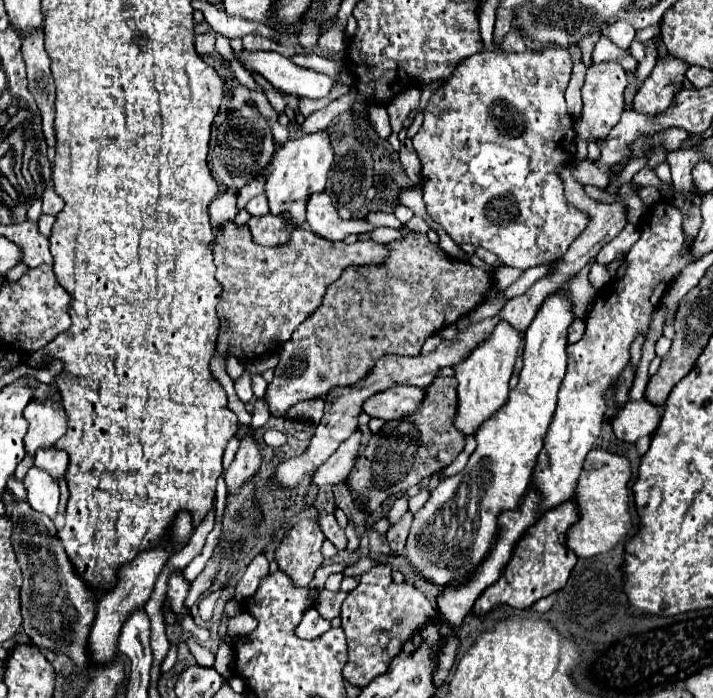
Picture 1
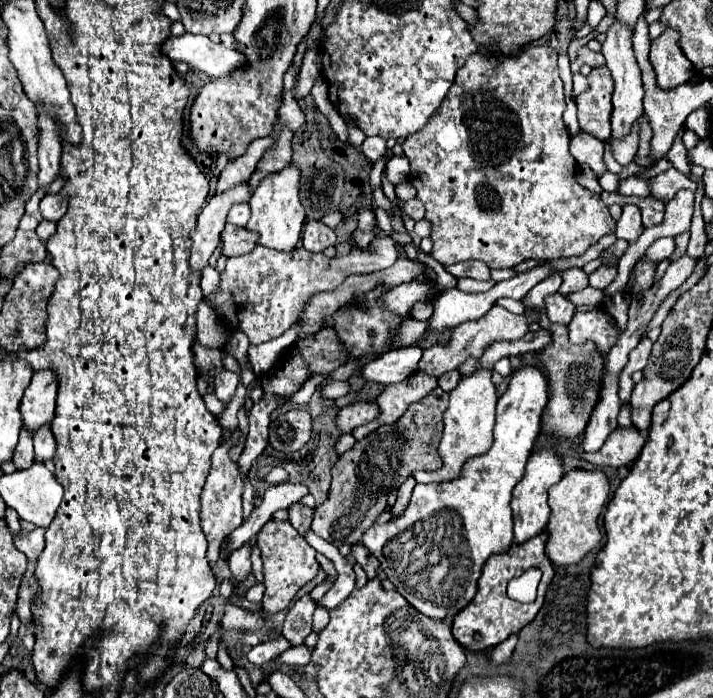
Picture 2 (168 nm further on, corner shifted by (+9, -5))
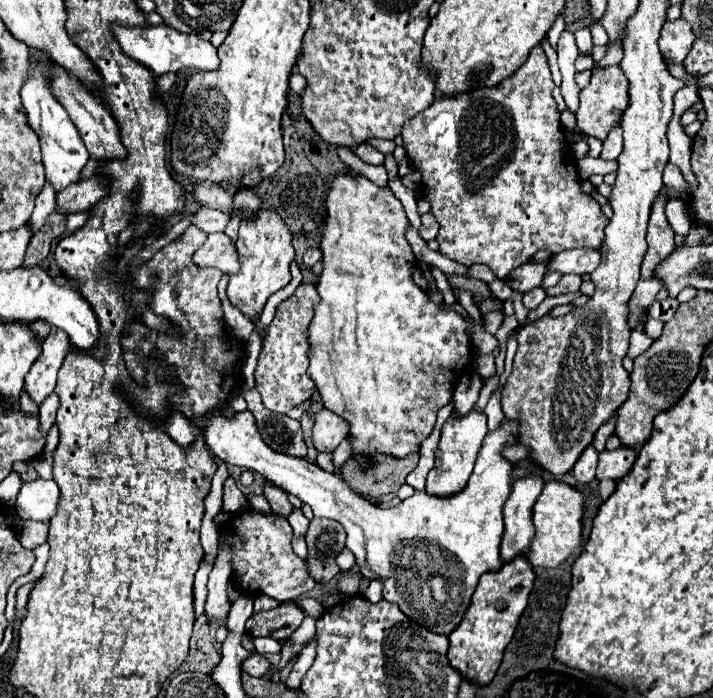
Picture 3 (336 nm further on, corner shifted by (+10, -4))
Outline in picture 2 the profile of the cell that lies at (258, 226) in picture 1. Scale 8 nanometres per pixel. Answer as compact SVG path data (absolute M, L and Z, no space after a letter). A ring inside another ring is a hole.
M225 225L221 233L221 255L223 257L247 255L255 249L255 241L257 241L257 233L235 225Z

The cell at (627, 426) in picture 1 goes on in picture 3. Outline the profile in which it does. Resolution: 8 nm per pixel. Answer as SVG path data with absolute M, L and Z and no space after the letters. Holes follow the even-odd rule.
M620 446L616 450L602 450L596 476L600 480L604 478L620 480L632 468L634 460L636 460L636 452L634 448L628 448L628 446Z

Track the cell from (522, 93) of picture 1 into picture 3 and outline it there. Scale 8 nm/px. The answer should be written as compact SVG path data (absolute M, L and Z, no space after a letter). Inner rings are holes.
M534 46L528 60L508 78L504 78L498 86L494 88L472 88L472 90L464 90L456 96L438 96L424 112L416 114L408 124L404 124L402 128L402 138L404 138L404 148L408 158L412 160L414 168L422 174L422 196L430 202L432 206L432 214L436 216L438 224L440 224L440 232L436 236L436 242L440 244L440 252L464 266L470 264L486 264L492 268L492 272L498 278L508 276L508 272L512 268L518 268L522 264L526 264L536 252L546 250L548 254L560 254L564 250L572 250L572 248L592 248L598 250L604 244L604 228L608 226L608 218L604 216L600 204L588 196L586 192L582 192L580 188L580 176L578 176L578 166L576 166L576 158L572 154L572 148L566 140L562 122L560 122L560 110L558 104L554 102L552 96L554 90L554 80L552 80L552 72L548 66L548 58L542 50L542 46Z

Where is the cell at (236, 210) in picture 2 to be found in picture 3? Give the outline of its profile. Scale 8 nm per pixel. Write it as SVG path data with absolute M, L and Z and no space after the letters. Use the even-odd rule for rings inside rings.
M202 210L202 212L196 214L192 224L202 228L204 232L212 234L212 232L224 232L228 222L230 222L230 214L228 212L222 212L222 210Z

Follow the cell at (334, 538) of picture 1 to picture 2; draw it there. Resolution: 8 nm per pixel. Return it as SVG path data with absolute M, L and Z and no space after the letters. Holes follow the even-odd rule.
M295 503L295 505L289 505L287 511L289 511L289 523L303 535L311 527L313 509L309 509L309 507L301 505L301 503Z

